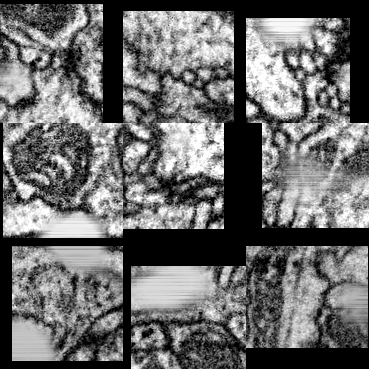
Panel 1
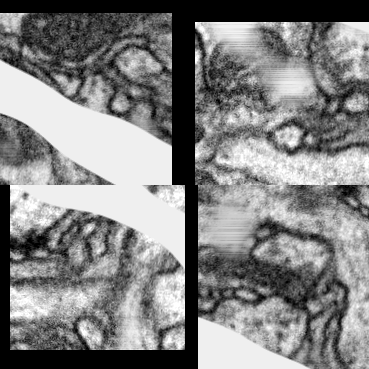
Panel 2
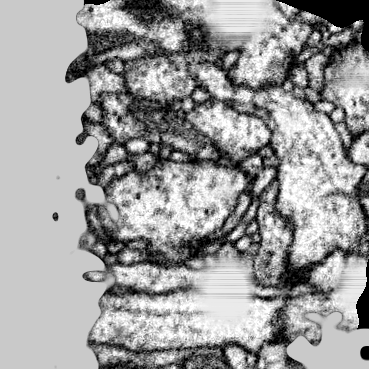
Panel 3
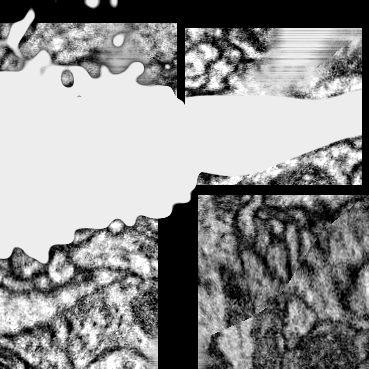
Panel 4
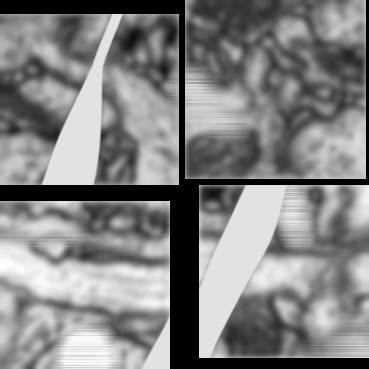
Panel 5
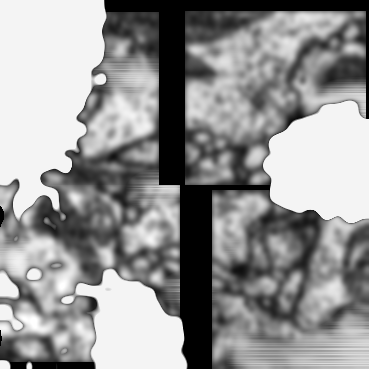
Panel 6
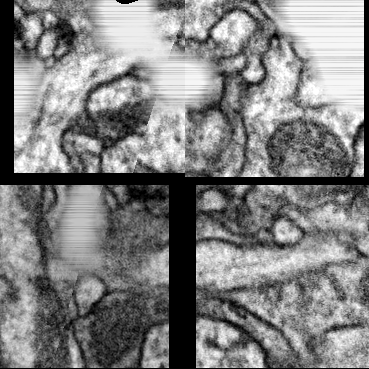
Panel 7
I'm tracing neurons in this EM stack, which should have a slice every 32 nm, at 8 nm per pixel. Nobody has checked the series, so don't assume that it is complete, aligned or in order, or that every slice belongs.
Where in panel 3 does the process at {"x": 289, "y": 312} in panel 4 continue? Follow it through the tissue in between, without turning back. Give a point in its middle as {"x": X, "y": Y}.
{"x": 244, "y": 364}

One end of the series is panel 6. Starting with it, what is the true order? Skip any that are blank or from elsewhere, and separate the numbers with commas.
6, 1, 4, 7, 2, 5, 3

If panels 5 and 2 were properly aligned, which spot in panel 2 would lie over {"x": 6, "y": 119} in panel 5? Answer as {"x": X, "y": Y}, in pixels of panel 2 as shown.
{"x": 247, "y": 288}

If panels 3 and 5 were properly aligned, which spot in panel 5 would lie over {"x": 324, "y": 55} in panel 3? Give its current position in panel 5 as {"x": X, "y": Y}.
{"x": 165, "y": 32}

